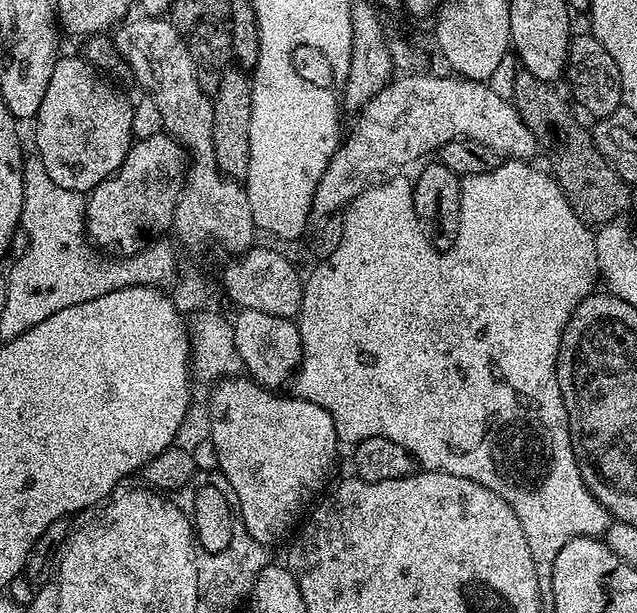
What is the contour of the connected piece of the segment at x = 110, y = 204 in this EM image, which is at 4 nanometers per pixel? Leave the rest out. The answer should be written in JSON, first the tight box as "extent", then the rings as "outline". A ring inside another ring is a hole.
{"extent":[87,132,187,254],"outline":[[[161,132],[134,139],[119,170],[88,193],[87,232],[98,249],[132,254],[148,248],[150,238],[172,229],[173,215],[187,187],[187,152],[182,141]]]}

